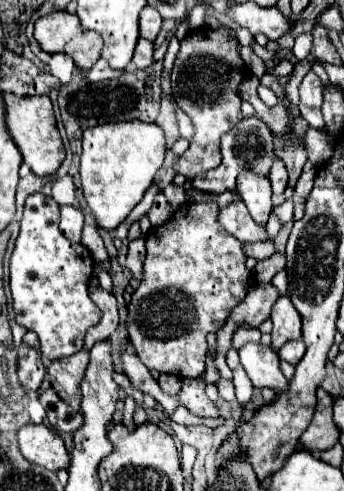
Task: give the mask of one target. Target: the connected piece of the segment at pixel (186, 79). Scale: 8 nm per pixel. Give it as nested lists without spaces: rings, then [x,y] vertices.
[[[200,28],[186,34],[180,42],[180,52],[172,68],[172,96],[176,104],[190,116],[194,124],[194,138],[190,148],[176,162],[176,172],[192,180],[220,164],[220,138],[242,120],[240,112],[240,82],[250,74],[248,66],[238,54],[238,44],[226,34],[224,28]]]

